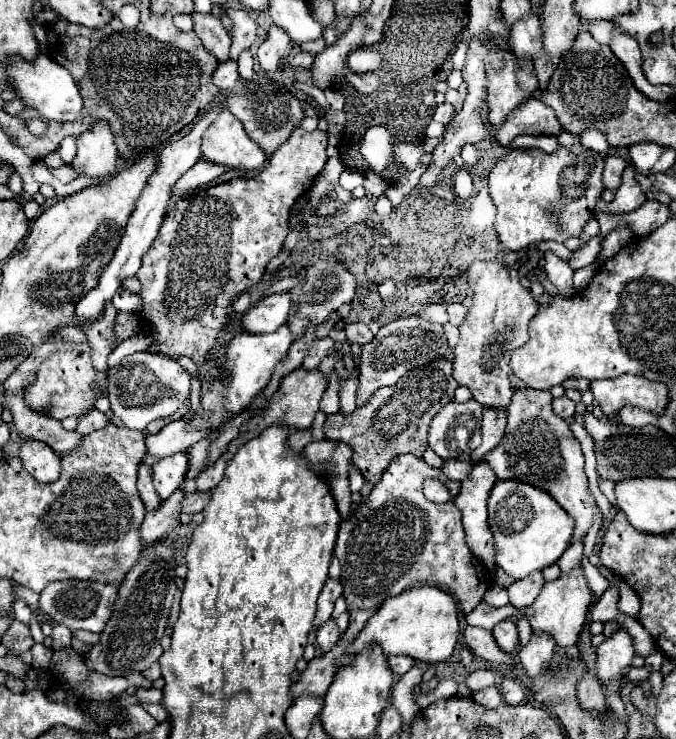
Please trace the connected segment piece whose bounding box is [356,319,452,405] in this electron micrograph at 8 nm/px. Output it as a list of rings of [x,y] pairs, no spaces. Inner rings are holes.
[[[404,319],[404,321],[382,325],[380,331],[374,335],[374,339],[366,343],[362,349],[360,385],[356,391],[356,405],[362,405],[368,399],[368,395],[372,395],[376,389],[394,385],[410,369],[428,365],[438,359],[452,359],[452,349],[448,347],[442,325],[428,323],[422,319]]]

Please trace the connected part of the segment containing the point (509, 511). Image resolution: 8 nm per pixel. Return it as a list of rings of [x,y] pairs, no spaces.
[[[498,481],[490,491],[488,525],[494,535],[494,563],[514,579],[524,579],[532,571],[556,563],[568,549],[574,531],[574,519],[562,513],[548,493],[516,481]]]

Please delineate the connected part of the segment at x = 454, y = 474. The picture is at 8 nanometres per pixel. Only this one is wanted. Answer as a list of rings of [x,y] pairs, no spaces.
[[[444,461],[442,471],[450,481],[464,481],[470,475],[472,463],[464,463],[464,461]]]

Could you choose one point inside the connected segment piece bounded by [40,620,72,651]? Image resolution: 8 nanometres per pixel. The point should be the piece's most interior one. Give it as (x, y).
(61, 636)

